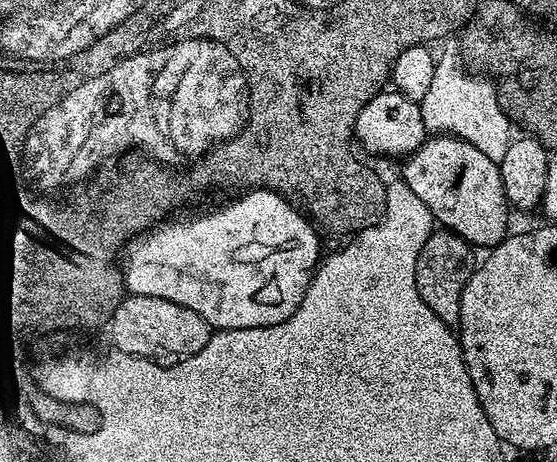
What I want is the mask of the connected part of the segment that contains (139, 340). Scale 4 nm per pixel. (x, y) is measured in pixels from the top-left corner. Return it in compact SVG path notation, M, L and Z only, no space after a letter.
M128 294L124 298L123 303L114 306L107 325L112 341L110 344L118 351L145 358L171 355L170 358L178 359L201 351L212 335L209 323L186 306L176 305L165 298L142 295Z

